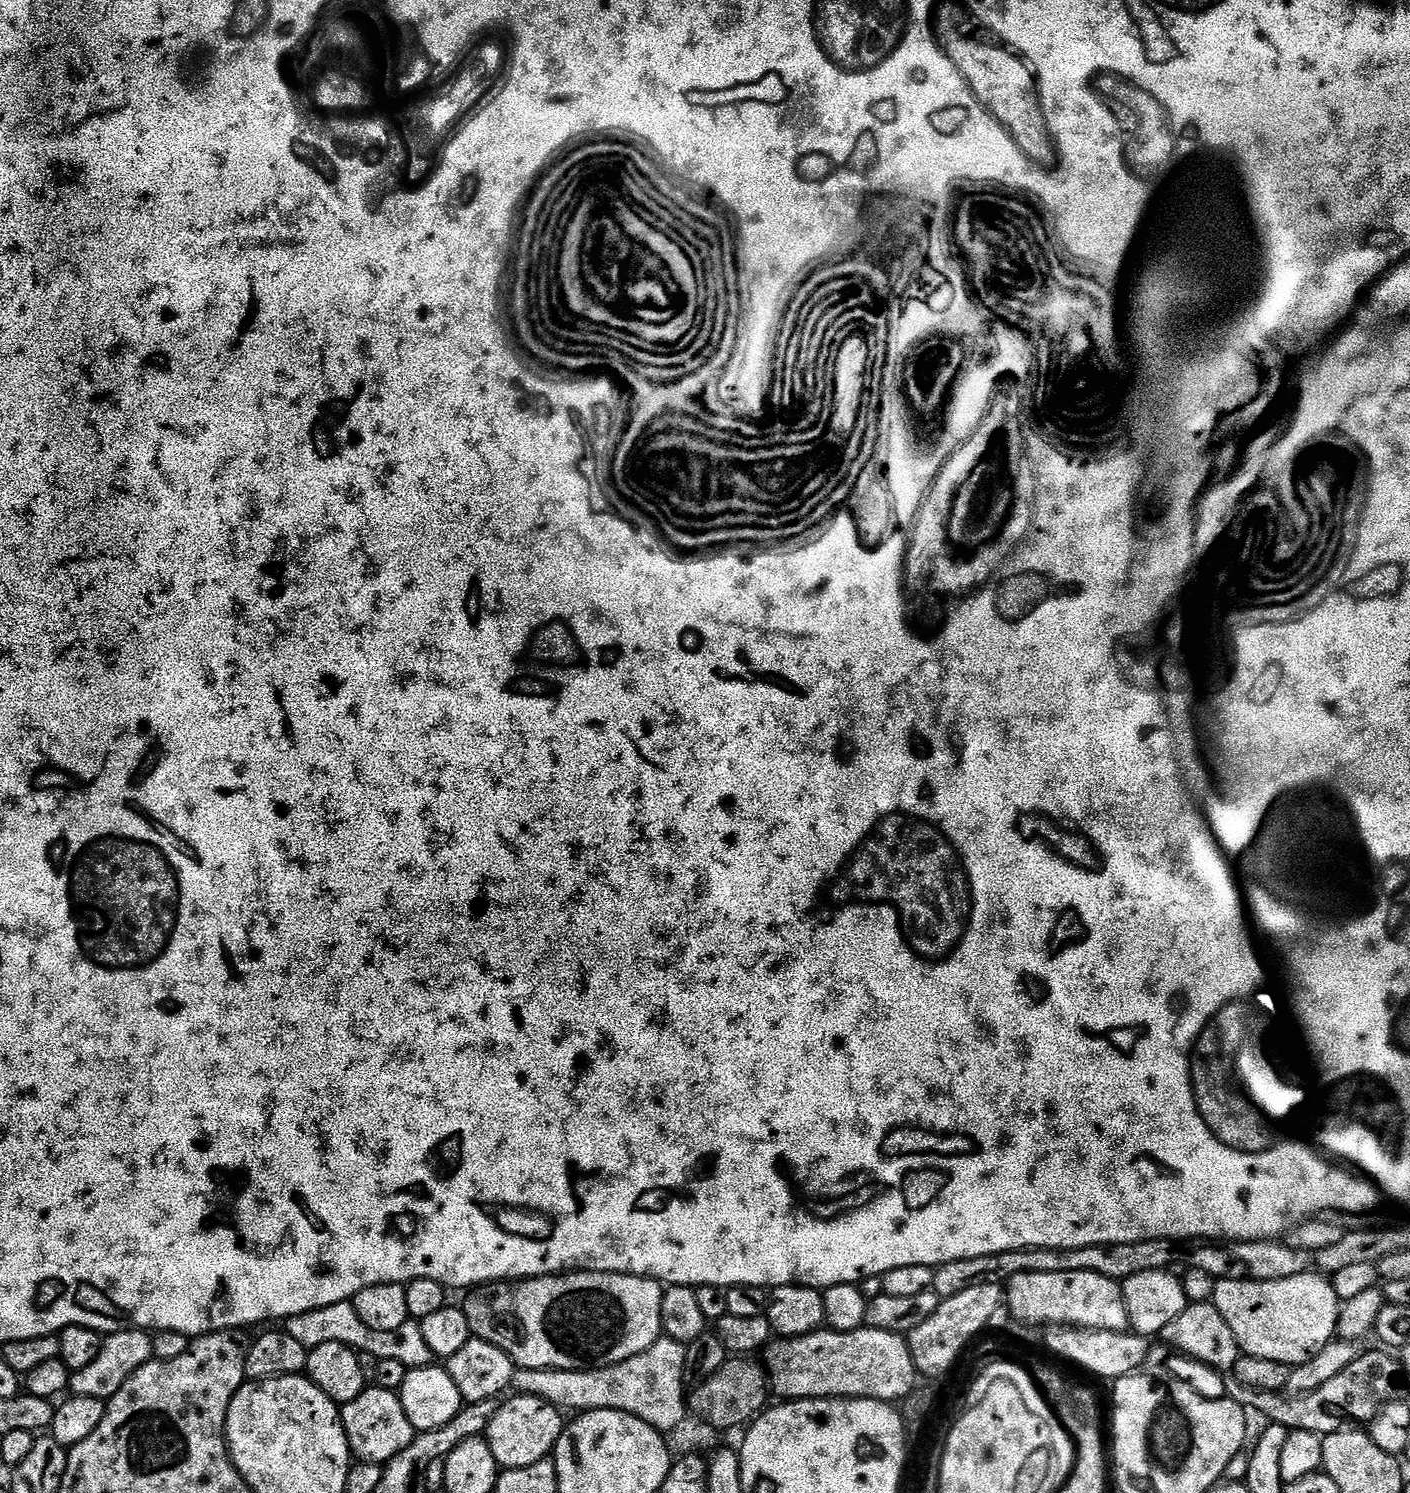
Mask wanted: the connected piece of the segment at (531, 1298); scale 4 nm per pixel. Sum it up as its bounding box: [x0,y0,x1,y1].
[462,1272,664,1372]

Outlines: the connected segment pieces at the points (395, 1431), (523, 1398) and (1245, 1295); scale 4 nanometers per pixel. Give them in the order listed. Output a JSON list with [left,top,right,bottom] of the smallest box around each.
[[340,1387,418,1466],[486,1394,566,1469],[1210,1270,1342,1366]]

